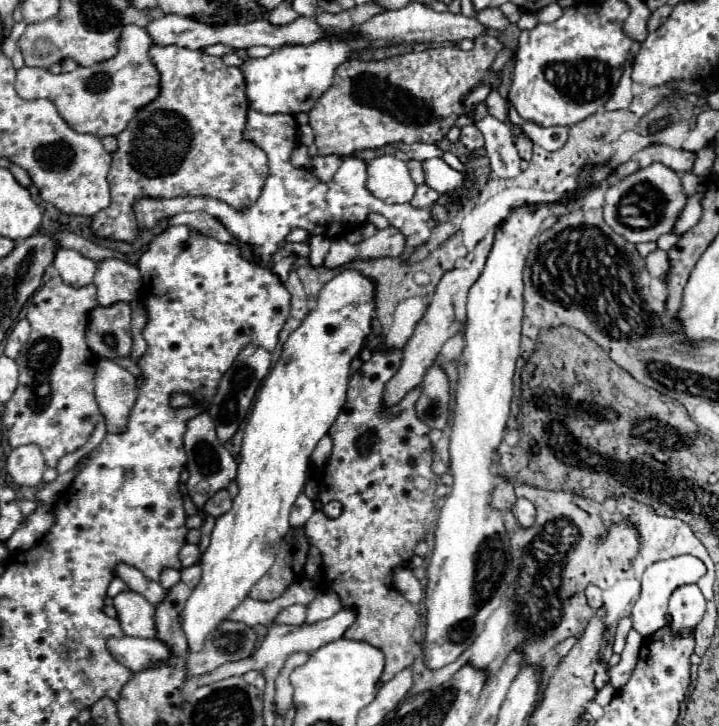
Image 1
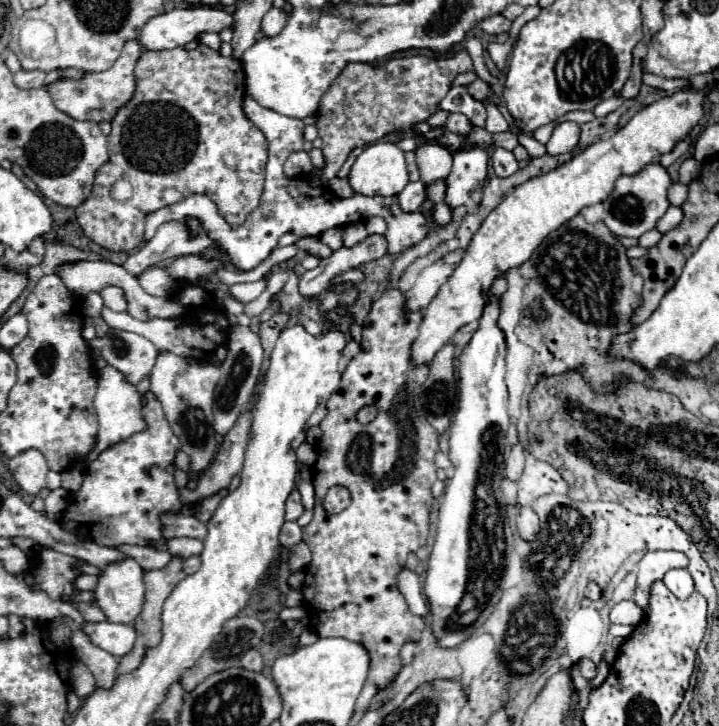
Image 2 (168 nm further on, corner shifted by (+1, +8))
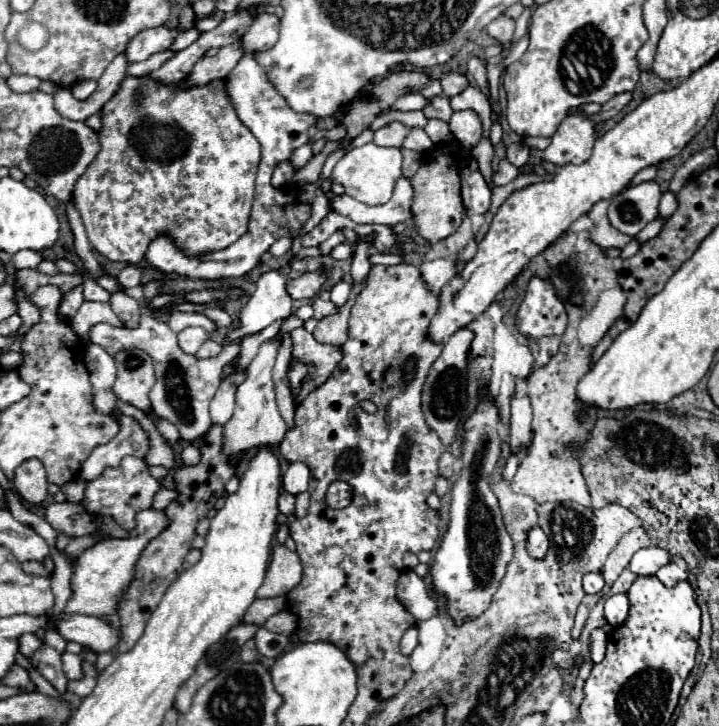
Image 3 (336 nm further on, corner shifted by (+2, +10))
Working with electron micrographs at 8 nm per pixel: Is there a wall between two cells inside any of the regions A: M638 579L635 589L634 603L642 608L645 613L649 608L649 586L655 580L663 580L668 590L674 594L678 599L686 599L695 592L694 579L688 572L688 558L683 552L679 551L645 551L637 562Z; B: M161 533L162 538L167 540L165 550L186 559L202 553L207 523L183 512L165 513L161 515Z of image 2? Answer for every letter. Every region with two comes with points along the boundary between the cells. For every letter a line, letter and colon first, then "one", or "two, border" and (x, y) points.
A: two, border (686, 568), (674, 567), (663, 576), (663, 579)
B: two, border (167, 540), (178, 536), (186, 536), (196, 537), (202, 541)

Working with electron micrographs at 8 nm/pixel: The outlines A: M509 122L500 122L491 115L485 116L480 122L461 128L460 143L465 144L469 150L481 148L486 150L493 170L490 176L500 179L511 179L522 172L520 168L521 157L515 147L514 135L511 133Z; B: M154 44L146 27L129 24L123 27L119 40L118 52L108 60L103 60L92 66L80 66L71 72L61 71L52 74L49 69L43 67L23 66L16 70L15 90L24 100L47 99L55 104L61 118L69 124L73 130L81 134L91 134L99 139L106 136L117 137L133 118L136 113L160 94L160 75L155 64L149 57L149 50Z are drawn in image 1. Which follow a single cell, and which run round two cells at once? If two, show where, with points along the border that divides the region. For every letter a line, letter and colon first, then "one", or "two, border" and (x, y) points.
A: two, border (473, 125), (482, 134), (484, 147)
B: one

